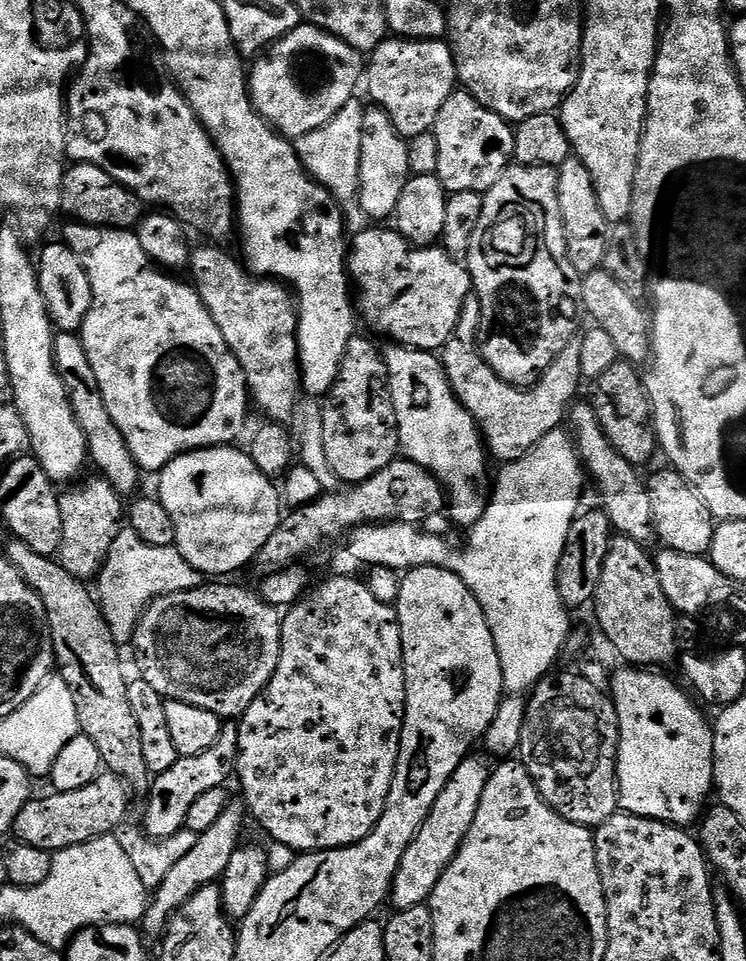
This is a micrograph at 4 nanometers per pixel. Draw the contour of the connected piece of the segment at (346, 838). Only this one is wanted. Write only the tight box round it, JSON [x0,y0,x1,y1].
[235,575,406,854]

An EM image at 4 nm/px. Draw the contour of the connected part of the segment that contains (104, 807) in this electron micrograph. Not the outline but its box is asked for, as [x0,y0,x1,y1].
[14,774,130,853]

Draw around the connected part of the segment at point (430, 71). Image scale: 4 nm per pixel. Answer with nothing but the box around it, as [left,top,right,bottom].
[366,38,458,138]

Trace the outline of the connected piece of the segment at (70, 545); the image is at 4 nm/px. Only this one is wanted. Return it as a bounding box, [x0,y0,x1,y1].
[58,474,126,582]

